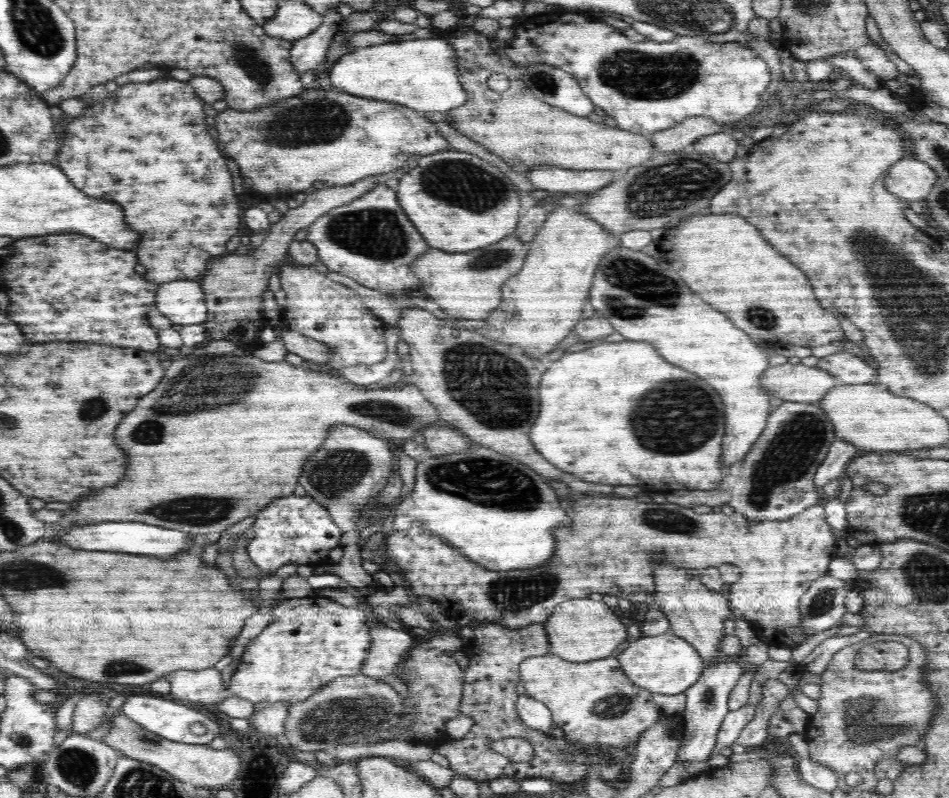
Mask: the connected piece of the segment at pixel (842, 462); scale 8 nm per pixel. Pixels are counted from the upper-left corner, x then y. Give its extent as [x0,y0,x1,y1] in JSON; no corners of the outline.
[815,438,858,490]

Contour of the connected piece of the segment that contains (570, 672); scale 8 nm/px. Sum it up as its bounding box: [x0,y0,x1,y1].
[519,653,663,749]

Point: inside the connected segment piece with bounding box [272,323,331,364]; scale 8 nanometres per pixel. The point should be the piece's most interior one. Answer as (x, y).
(308, 349)

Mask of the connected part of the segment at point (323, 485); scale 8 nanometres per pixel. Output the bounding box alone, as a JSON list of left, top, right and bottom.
[299,424,395,597]

